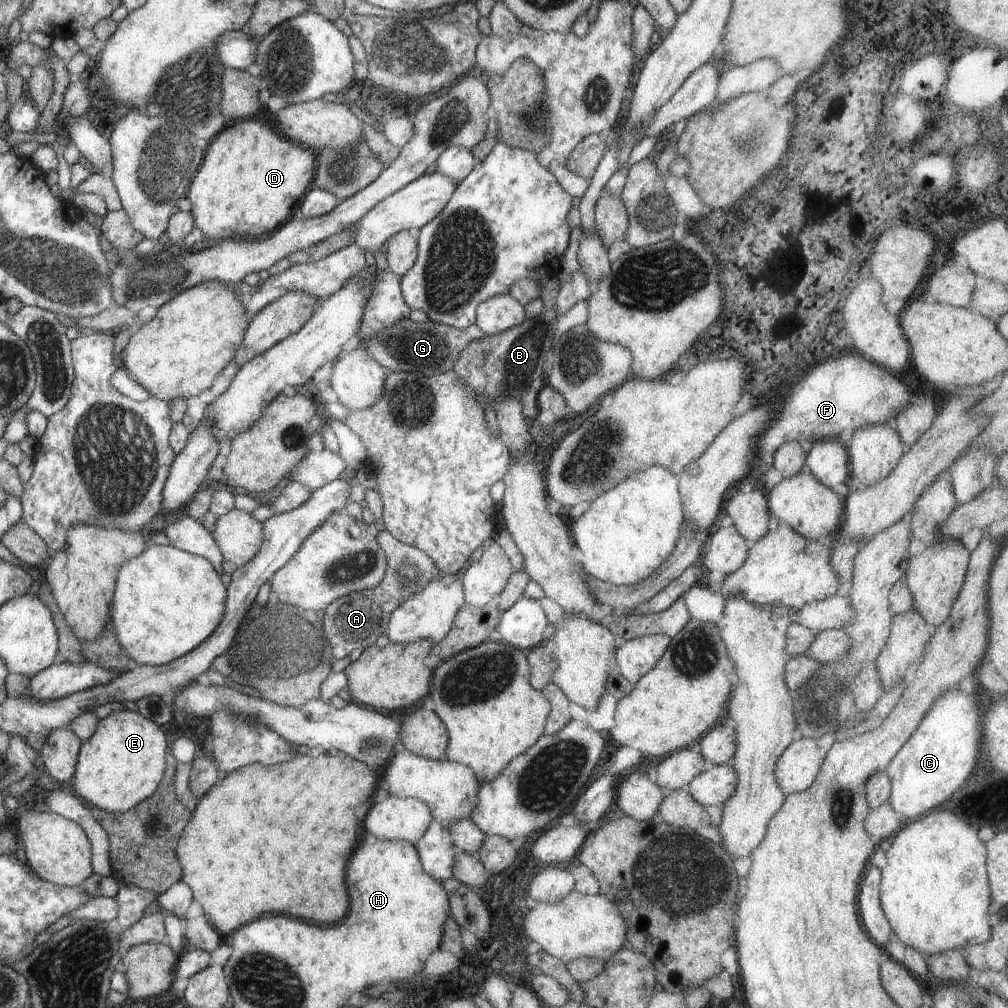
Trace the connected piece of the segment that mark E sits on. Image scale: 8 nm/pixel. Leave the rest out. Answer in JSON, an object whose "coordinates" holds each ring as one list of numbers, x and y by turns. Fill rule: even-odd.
{"coordinates":[[133,711,109,714,99,720,95,733,82,742,78,766,75,768,75,780,72,780,75,794,92,809,98,807,115,815,131,811,158,790,159,784,166,775,166,752,169,752,168,740,161,726,156,726,155,722]]}

